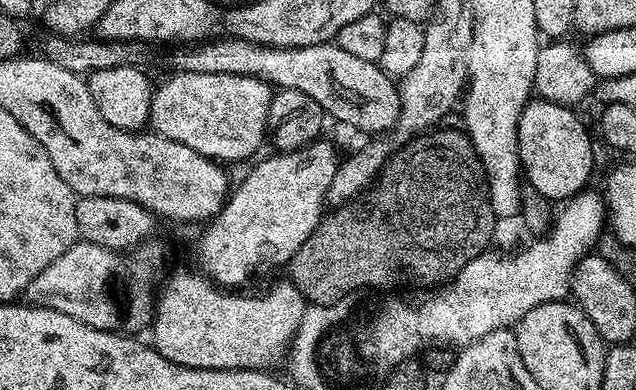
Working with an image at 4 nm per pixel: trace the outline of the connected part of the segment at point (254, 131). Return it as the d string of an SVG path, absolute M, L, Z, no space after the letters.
M182 71L173 73L165 84L156 88L151 100L151 113L148 126L154 132L171 141L179 141L179 145L187 145L187 149L195 149L195 153L203 153L209 159L226 161L225 159L252 160L261 142L266 142L269 126L269 106L275 94L274 88L255 77L242 75L224 75L223 73L191 73Z

